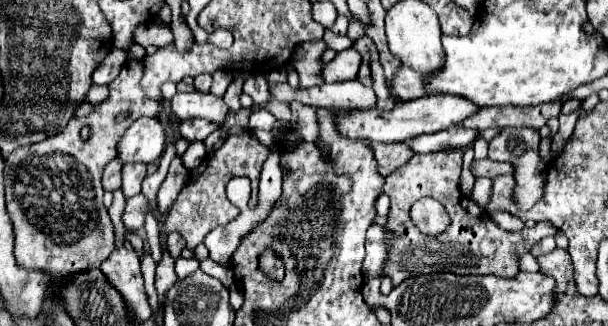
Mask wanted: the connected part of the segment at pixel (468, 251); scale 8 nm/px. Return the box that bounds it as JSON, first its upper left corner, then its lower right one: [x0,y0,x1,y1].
[382,149,556,285]

